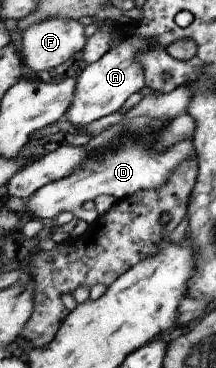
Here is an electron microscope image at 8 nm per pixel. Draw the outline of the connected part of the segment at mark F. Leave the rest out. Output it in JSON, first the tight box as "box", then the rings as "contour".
{"box":[17,19,87,74],"contour":[[[47,19],[23,31],[18,36],[17,42],[21,50],[23,66],[27,66],[34,74],[43,70],[50,71],[63,62],[67,62],[73,54],[82,50],[87,37],[84,33],[84,26],[78,24],[76,20]]]}

